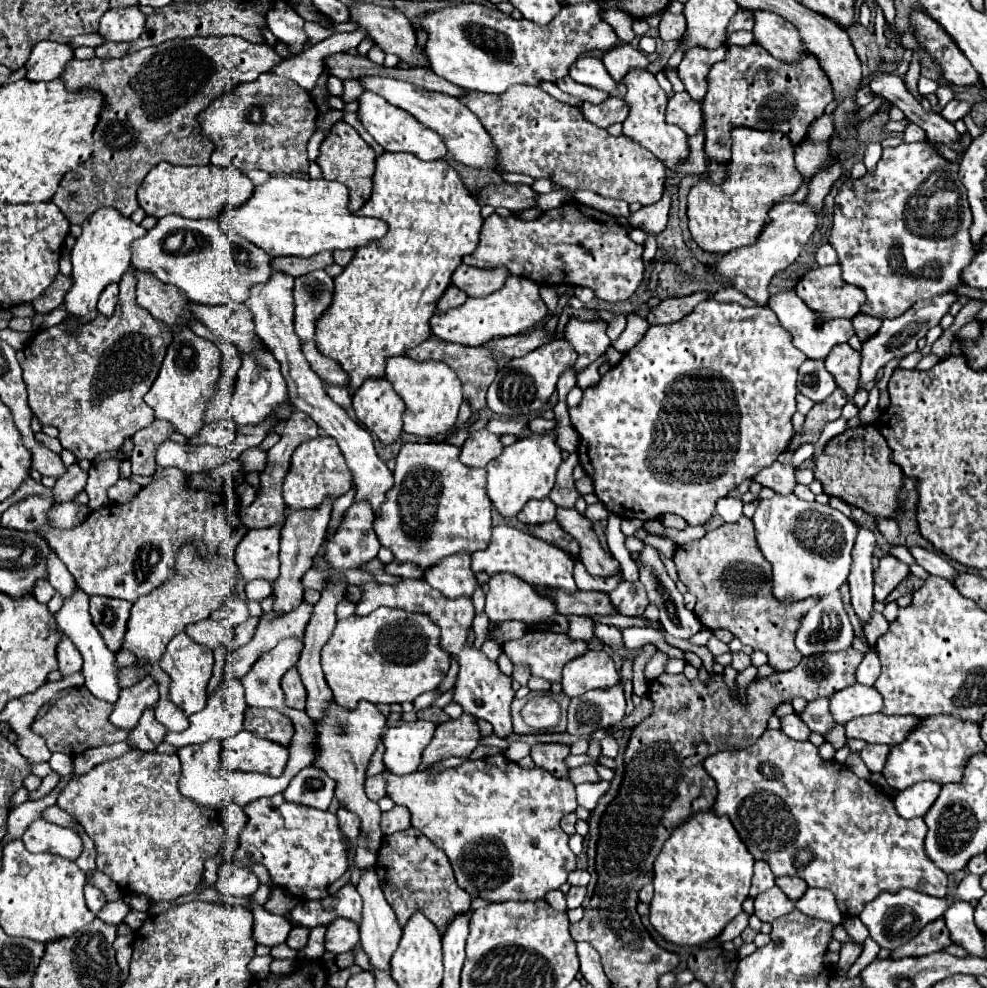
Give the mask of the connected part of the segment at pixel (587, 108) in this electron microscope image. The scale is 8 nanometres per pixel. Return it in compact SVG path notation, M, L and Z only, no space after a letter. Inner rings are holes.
M607 98L601 104L583 104L583 114L589 122L593 122L599 128L607 128L615 122L623 122L629 114L629 106L621 98Z

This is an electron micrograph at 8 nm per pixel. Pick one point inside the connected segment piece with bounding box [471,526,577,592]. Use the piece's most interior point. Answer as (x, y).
(539, 563)

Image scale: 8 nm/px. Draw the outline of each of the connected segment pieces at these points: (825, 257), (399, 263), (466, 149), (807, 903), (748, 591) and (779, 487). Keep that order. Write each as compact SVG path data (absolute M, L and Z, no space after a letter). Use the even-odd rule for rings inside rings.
M821 244L817 250L817 264L819 266L829 266L829 264L837 264L837 254L833 250L831 244Z
M385 152L383 156L377 158L377 170L375 170L375 176L373 176L373 194L371 194L371 198L369 198L355 214L367 214L367 216L371 216L371 218L379 218L379 220L387 222L387 228L389 228L389 230L387 230L387 234L385 234L383 238L369 242L369 246L359 246L359 248L355 250L353 260L351 260L351 262L345 266L345 270L335 278L333 302L331 302L331 306L327 308L327 312L317 320L317 334L315 334L317 350L319 350L321 354L325 354L327 358L337 360L337 364L347 372L347 376L349 376L347 390L349 390L351 396L355 394L355 390L357 390L367 378L383 378L383 376L385 376L385 360L387 360L387 358L391 358L391 356L405 356L409 348L419 346L421 342L425 342L425 340L431 336L429 318L437 312L437 302L439 302L441 294L447 290L447 286L451 284L453 272L457 270L457 266L461 266L461 258L477 248L477 244L479 244L479 232L481 232L481 224L483 224L479 202L477 202L475 196L463 186L459 174L457 174L445 160L441 160L441 162L423 162L423 160L419 160L417 156L413 156L413 154L391 154L391 152Z
M361 76L359 84L363 86L363 90L381 94L389 104L409 112L421 124L435 130L445 140L445 144L449 148L449 154L457 162L461 162L465 166L471 166L471 168L495 172L493 168L497 168L497 160L495 160L497 152L491 144L491 136L485 132L485 128L481 126L477 116L473 116L471 110L459 98L453 98L453 96L447 96L447 94L441 94L441 92L431 92L431 90L419 88L419 86L415 86L411 82L405 82L405 80L383 78L383 76Z
M807 888L803 898L797 900L797 908L807 916L827 920L833 924L841 924L843 920L841 910L833 898L833 892L825 888Z
M741 516L733 524L723 524L707 532L701 540L677 546L673 562L679 580L697 596L693 612L705 628L731 630L745 646L765 652L775 672L793 670L801 662L803 656L795 648L797 624L807 612L805 608L811 608L817 598L807 598L797 604L775 600L771 594L771 566L757 548L749 518Z
M773 462L771 466L767 466L765 470L761 470L759 474L753 476L755 482L759 482L761 486L767 486L771 490L775 490L777 494L789 494L795 488L795 476L793 476L793 468L789 464L781 464L781 462Z

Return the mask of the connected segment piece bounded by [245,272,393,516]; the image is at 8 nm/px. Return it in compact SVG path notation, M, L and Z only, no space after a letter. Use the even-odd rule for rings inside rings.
M273 272L271 280L267 284L257 284L251 288L251 298L245 302L245 306L253 312L255 332L259 334L259 338L265 342L265 346L271 350L271 354L281 364L281 374L285 376L285 380L289 384L289 398L291 398L293 406L297 406L297 410L309 414L315 420L315 424L327 432L327 436L337 440L337 444L347 460L347 466L353 472L353 482L357 486L355 502L369 502L373 508L373 514L379 516L381 504L387 500L387 492L393 486L393 474L385 466L385 462L377 456L371 434L363 426L353 422L345 414L345 410L341 406L337 406L325 394L321 378L311 370L309 362L305 360L299 338L293 330L293 278L289 278L281 272Z

